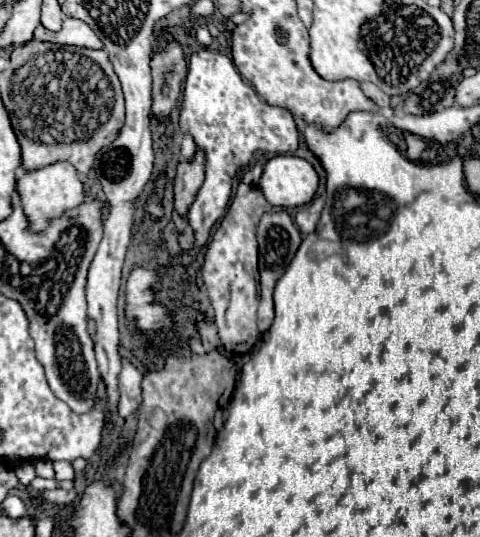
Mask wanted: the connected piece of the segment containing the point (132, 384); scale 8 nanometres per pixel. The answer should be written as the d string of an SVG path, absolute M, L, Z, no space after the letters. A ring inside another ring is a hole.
M122 358L122 372L120 372L120 404L118 414L128 418L142 406L142 372Z

